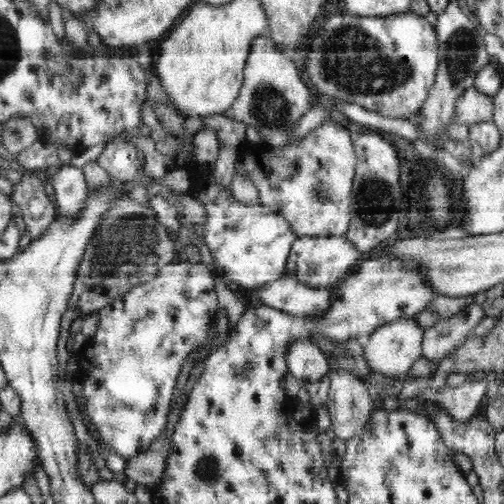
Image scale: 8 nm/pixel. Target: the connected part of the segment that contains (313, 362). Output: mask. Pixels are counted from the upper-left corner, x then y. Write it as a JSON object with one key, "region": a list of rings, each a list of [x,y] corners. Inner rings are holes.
{"region":[[[294,339],[287,346],[285,360],[290,379],[307,381],[308,384],[312,382],[316,385],[316,381],[321,381],[332,371],[324,352],[308,339]]]}

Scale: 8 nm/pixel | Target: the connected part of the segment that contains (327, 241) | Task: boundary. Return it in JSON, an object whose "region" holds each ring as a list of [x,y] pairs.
{"region":[[[346,235],[298,237],[292,245],[285,275],[314,288],[333,288],[350,274],[352,266],[364,256],[366,254],[360,253],[358,247]]]}

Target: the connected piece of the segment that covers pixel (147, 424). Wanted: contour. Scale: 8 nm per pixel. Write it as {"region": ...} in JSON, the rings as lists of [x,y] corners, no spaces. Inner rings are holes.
{"region":[[[184,257],[168,263],[152,280],[133,286],[96,312],[99,315],[96,333],[75,353],[79,369],[74,381],[82,386],[85,411],[108,449],[126,460],[138,456],[162,434],[182,366],[188,354],[212,334],[214,314],[219,308],[210,272],[203,263],[193,264]]]}

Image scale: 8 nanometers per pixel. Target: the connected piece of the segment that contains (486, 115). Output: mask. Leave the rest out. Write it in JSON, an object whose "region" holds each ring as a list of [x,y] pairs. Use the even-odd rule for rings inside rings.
{"region":[[[475,86],[468,88],[456,102],[458,122],[467,127],[476,122],[493,122],[495,96],[481,94]]]}

